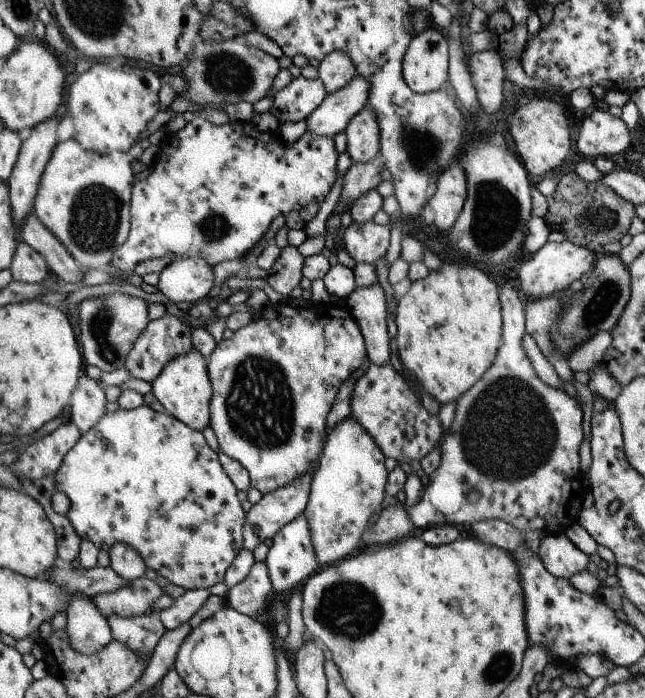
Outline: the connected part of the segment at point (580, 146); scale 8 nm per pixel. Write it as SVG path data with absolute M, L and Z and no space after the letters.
M601 106L599 110L583 116L581 126L577 130L575 146L585 159L595 158L595 156L607 158L623 152L629 146L629 131L619 117L611 115L605 107Z

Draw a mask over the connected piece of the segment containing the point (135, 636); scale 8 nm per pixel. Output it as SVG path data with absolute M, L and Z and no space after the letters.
M157 611L149 615L141 615L123 619L111 615L107 618L113 639L123 643L123 646L134 652L141 659L150 657L159 637L166 631L160 624Z

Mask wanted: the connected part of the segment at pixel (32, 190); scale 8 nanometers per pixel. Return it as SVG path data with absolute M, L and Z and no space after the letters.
M55 115L50 117L35 126L23 136L22 143L17 155L17 160L13 165L9 178L6 180L8 184L8 197L12 208L12 219L16 226L16 239L21 242L19 237L20 224L27 213L31 213L31 206L34 203L33 199L37 190L37 185L40 183L40 176L43 172L45 164L49 160L55 142L55 130L59 126L61 116Z

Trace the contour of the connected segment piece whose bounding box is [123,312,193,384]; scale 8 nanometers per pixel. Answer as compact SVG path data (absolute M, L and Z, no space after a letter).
M167 312L161 318L150 320L126 354L123 367L133 378L139 378L150 384L169 360L193 349L190 332L187 325Z

